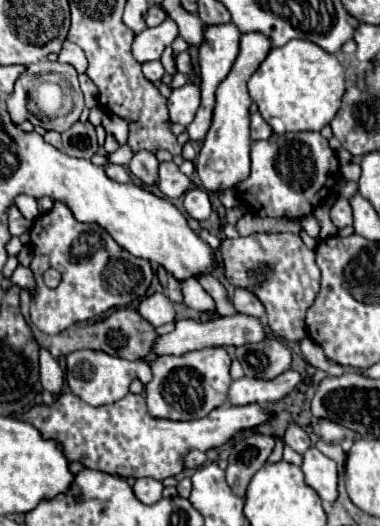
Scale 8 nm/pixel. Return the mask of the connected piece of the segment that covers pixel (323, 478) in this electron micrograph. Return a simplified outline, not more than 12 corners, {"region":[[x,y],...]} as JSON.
{"region":[[316,446],[304,452],[302,472],[322,500],[336,500],[336,462]]}

